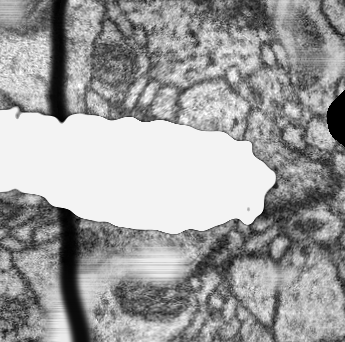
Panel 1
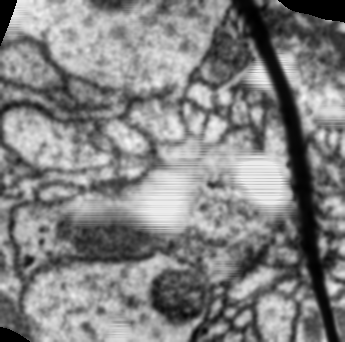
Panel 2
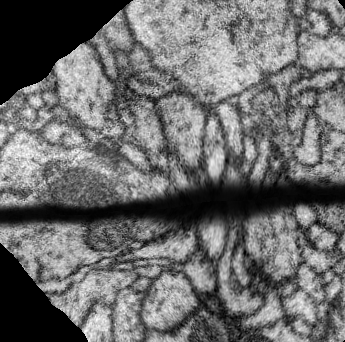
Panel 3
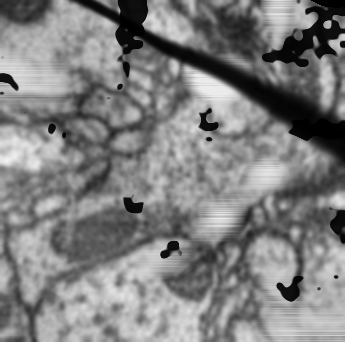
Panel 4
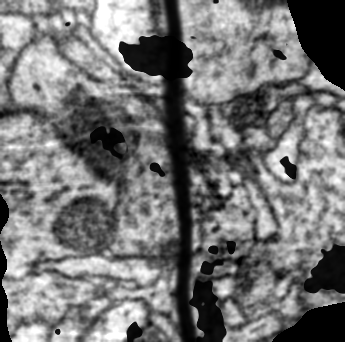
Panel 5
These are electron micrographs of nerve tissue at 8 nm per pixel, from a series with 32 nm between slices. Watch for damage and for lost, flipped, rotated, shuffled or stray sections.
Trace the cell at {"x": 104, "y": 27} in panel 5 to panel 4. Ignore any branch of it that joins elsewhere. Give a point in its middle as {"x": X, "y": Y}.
{"x": 40, "y": 148}

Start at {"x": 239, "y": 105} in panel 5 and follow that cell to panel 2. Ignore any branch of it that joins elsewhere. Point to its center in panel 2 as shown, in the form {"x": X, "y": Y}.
{"x": 227, "y": 56}

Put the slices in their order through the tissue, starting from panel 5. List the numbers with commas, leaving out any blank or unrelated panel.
5, 3, 2, 1, 4

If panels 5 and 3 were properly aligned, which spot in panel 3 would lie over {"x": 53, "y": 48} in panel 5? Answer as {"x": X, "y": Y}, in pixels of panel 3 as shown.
{"x": 26, "y": 137}

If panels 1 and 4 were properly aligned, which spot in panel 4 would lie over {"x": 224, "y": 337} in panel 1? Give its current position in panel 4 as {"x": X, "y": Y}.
{"x": 241, "y": 318}

